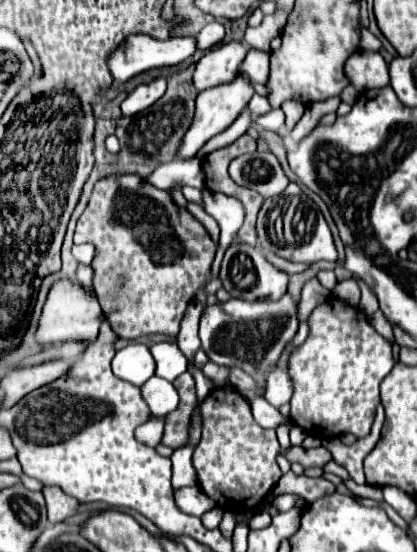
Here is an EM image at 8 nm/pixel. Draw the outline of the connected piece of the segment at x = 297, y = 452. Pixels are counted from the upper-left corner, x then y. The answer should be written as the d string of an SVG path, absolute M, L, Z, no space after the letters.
M292 447L288 453L284 453L290 463L300 461L302 467L322 467L328 461L332 461L332 455L326 447L316 447L316 449L302 449L302 447Z

